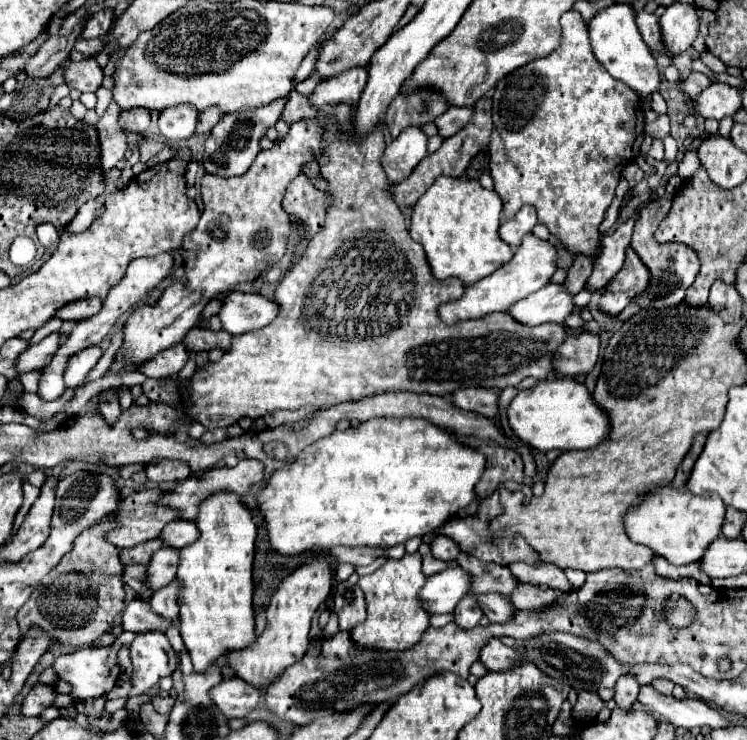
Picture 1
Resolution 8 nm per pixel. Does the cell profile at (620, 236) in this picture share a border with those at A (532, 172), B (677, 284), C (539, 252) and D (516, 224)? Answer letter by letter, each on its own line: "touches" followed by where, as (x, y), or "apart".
A: touches (599, 245)
B: touches (632, 228)
C: apart
D: apart

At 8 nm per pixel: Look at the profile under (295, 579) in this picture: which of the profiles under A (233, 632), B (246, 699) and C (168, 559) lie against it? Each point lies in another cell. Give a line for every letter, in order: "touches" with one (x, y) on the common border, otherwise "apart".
A: touches (241, 648)
B: touches (248, 684)
C: apart

